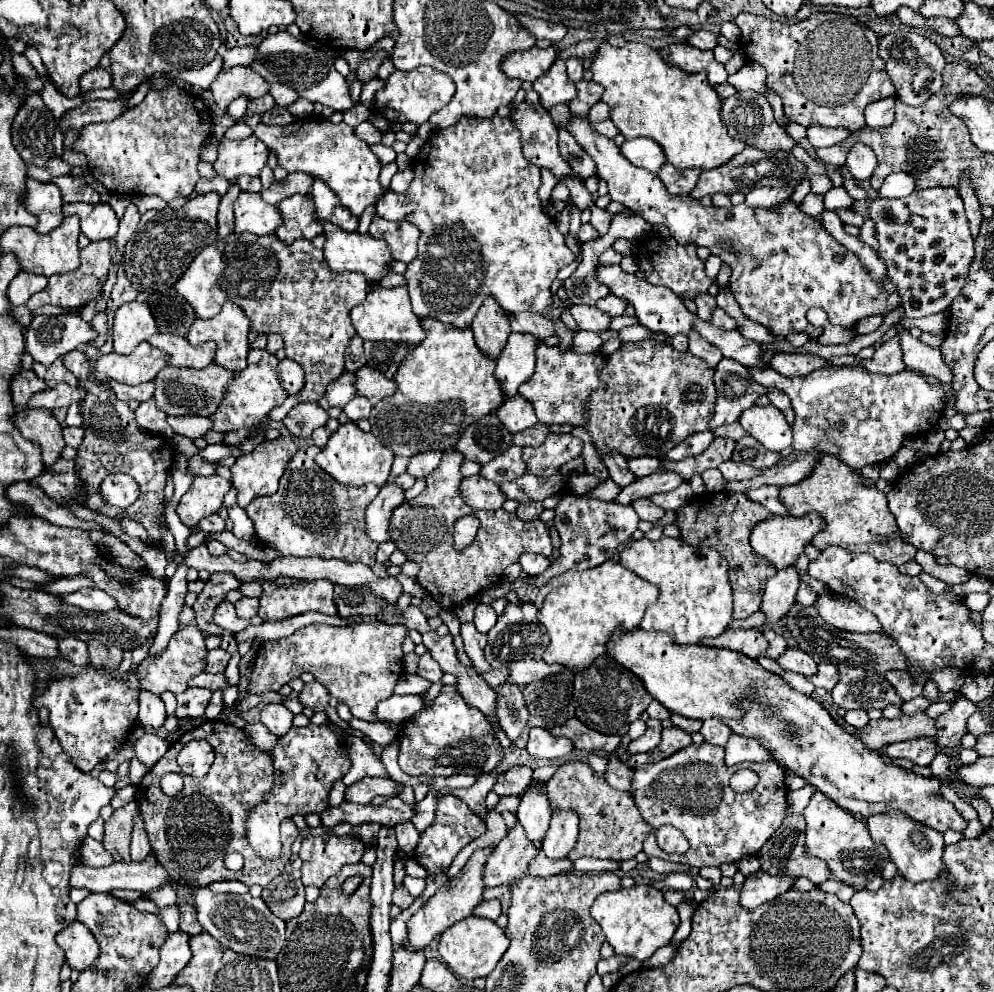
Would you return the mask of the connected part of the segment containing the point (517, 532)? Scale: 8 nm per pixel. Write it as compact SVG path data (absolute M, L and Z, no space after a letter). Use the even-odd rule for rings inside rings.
M444 452L438 468L426 476L426 490L414 498L412 502L402 502L390 518L390 532L400 532L400 540L394 540L396 548L406 554L408 560L420 564L420 572L416 576L418 584L442 606L454 608L460 602L474 598L482 590L496 586L502 580L504 570L518 562L524 552L542 554L546 558L552 556L554 546L550 538L548 526L538 518L524 522L516 514L508 514L500 510L472 510L464 504L458 492L460 484L460 462L462 454ZM474 514L480 520L478 534L470 546L464 550L454 548L454 524L458 518Z

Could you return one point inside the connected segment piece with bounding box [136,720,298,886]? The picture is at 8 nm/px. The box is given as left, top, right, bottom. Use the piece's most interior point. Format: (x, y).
(190, 833)

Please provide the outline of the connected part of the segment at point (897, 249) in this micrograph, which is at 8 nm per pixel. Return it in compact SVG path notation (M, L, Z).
M928 188L906 198L876 198L870 202L870 218L876 224L876 254L888 268L904 316L924 318L944 312L968 280L974 258L974 238L958 190Z

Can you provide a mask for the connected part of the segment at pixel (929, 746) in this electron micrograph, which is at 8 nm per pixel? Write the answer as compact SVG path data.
M934 738L906 740L906 742L886 746L884 754L890 758L906 758L906 760L914 762L916 766L930 766L934 756L938 754L938 744Z

